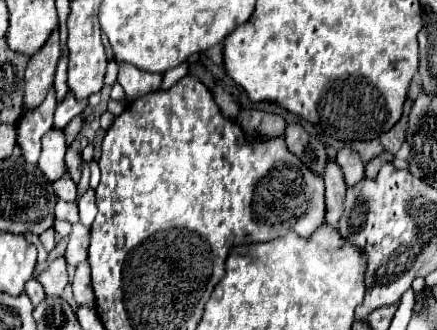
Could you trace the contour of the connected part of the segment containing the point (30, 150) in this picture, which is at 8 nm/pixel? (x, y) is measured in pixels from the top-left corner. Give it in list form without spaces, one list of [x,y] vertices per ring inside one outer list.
[[[55,87],[47,93],[43,103],[33,111],[25,111],[17,121],[17,145],[23,151],[25,161],[37,163],[41,151],[41,137],[53,129],[53,113],[57,109]]]

